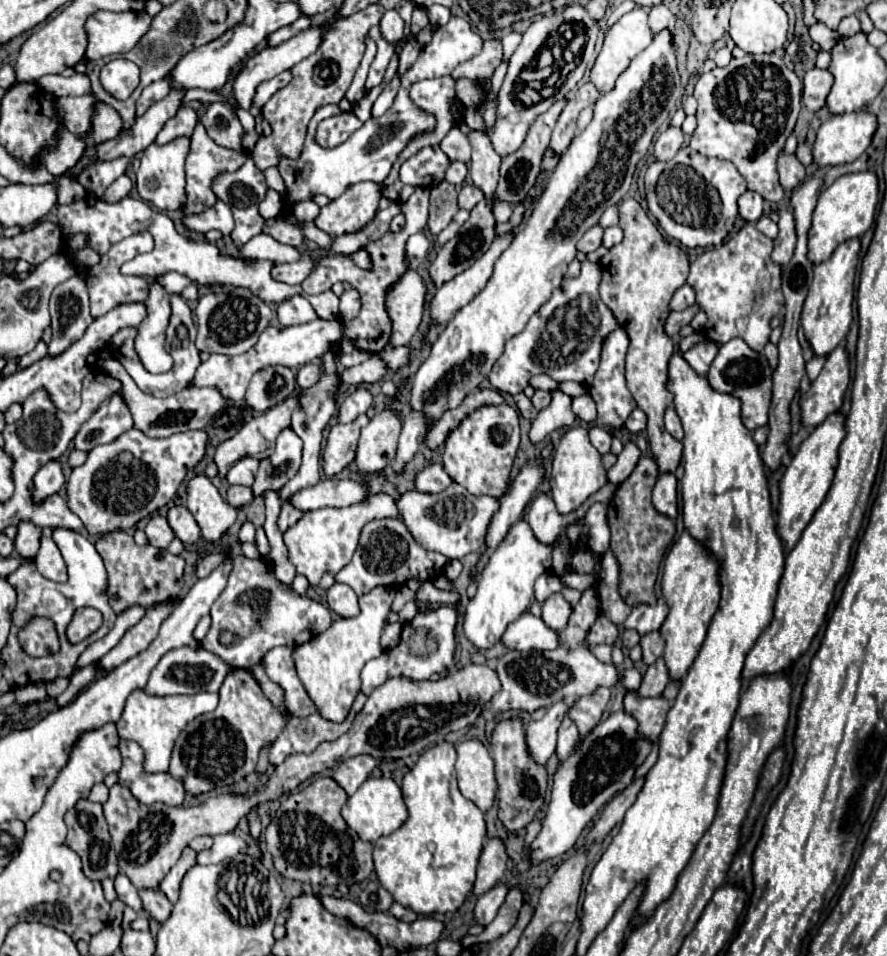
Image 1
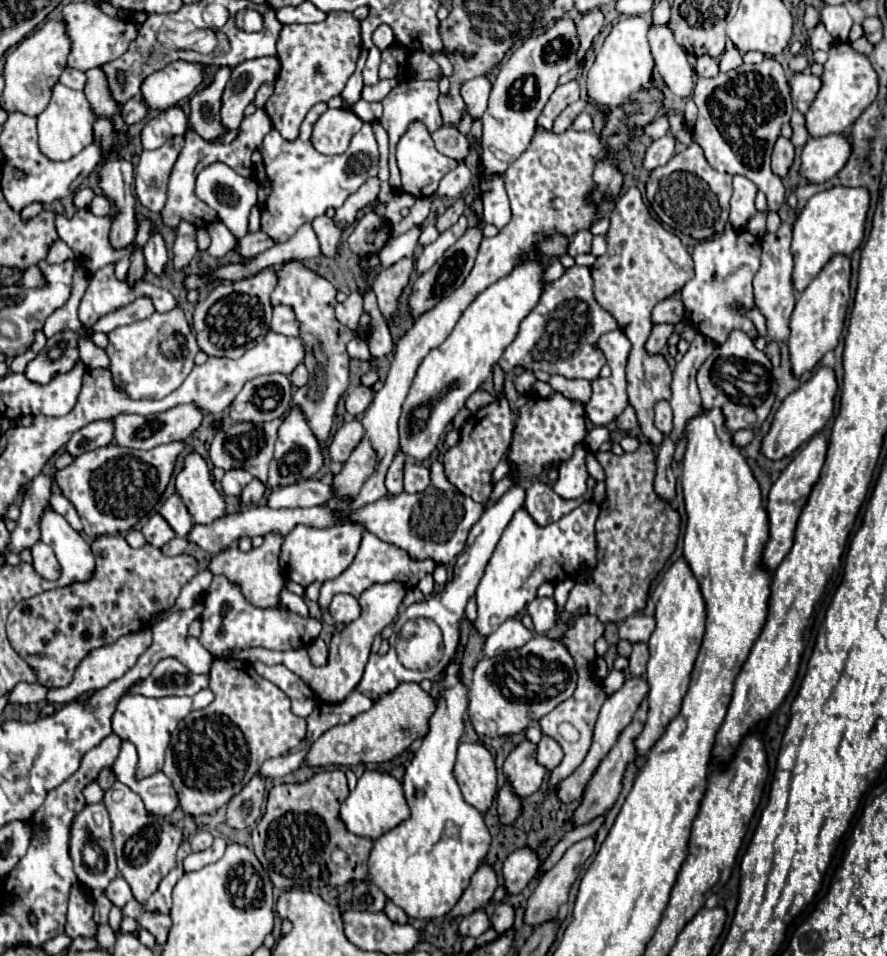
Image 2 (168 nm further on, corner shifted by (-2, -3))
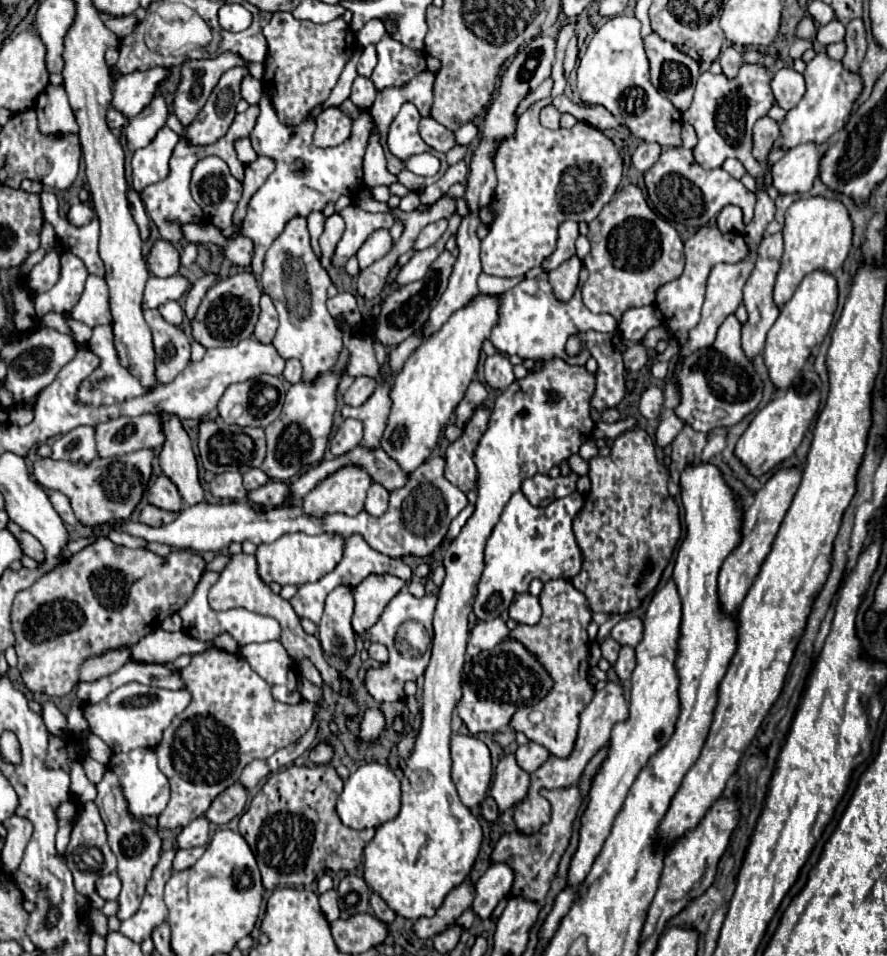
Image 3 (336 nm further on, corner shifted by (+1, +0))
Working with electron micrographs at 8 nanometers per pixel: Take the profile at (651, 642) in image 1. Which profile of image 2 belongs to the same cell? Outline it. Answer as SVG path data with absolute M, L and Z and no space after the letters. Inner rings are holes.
M634 643L634 649L632 649L632 655L628 661L630 661L628 671L634 677L644 675L646 673L646 661L648 661L648 645L646 643Z

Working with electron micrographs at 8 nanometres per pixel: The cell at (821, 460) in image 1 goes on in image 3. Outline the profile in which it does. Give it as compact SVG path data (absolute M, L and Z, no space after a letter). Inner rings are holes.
M791 466L791 468L777 470L765 482L765 486L755 494L755 502L745 510L743 524L741 524L743 540L739 548L735 548L729 554L729 558L725 560L719 572L719 598L721 598L725 612L735 612L741 606L743 598L747 596L751 582L755 582L755 574L759 574L759 566L763 566L763 558L767 558L767 554L771 552L771 542L775 540L775 534L779 532L779 522L783 522L783 514L787 514L793 502L801 476L803 476L803 466Z

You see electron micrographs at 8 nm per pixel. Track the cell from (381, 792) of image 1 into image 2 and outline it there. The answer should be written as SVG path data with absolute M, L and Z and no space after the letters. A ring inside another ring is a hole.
M364 771L364 775L358 779L356 789L350 791L346 801L340 807L340 817L346 823L348 831L358 835L358 837L368 837L368 839L378 839L382 833L394 829L406 817L410 817L410 809L404 799L402 783L396 781L390 773L382 771Z

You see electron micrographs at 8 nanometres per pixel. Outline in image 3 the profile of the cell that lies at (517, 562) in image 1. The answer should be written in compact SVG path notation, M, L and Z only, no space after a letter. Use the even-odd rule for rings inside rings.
M515 492L511 496L485 546L485 570L479 580L479 592L473 604L477 620L485 622L501 616L511 606L515 594L527 592L531 580L535 578L549 582L559 578L571 580L579 574L583 566L583 552L575 542L571 522L583 506L585 498L579 492L555 500L547 508L533 508L523 492Z

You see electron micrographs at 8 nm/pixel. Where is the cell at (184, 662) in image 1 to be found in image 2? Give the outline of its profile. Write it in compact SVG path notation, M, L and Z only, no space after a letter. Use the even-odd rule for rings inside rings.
M162 659L152 673L134 683L126 693L140 693L146 697L166 697L166 695L194 695L208 687L208 675L192 675L176 659Z

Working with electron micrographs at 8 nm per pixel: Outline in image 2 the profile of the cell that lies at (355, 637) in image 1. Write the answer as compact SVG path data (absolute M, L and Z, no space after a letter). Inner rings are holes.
M390 581L390 583L376 583L372 587L368 587L362 595L360 595L360 607L362 607L362 615L352 621L350 625L346 625L340 633L336 633L330 641L330 655L328 655L328 663L324 667L314 667L308 659L308 653L304 649L304 675L300 675L306 685L310 685L310 689L316 693L318 699L322 699L324 703L334 703L334 701L344 701L360 683L368 655L370 655L370 647L374 637L390 623L394 623L400 603L406 595L406 587L398 585L398 581Z

